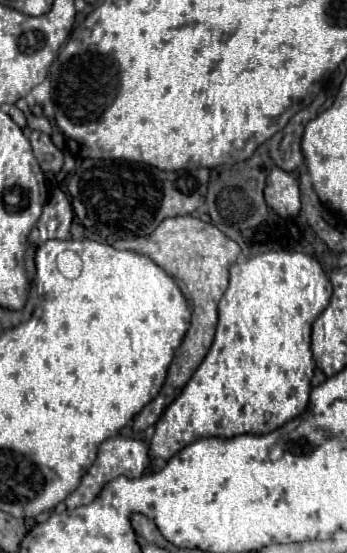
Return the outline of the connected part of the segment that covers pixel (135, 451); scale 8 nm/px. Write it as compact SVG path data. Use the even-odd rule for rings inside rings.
M122 436L108 438L106 442L100 444L98 456L96 456L94 464L88 468L88 472L82 476L80 486L66 498L66 506L72 510L72 508L78 508L78 506L82 506L82 504L90 504L90 502L98 496L100 488L102 488L108 480L114 480L114 478L118 478L118 476L128 476L128 478L142 476L148 466L150 466L150 458L148 458L146 444L144 444L142 440L132 440L132 438L122 438Z

